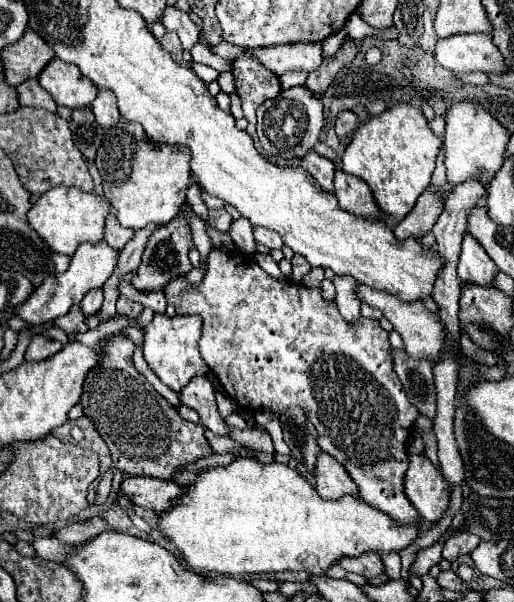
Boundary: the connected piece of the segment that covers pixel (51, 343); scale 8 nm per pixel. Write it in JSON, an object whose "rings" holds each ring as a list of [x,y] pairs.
{"rings":[[[34,336],[28,350],[26,350],[26,360],[28,362],[40,362],[40,360],[46,360],[50,358],[52,354],[56,354],[58,350],[62,348],[62,344],[58,340],[52,340],[48,336]]]}

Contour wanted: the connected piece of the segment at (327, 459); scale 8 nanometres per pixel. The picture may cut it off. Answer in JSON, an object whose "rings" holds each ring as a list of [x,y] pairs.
{"rings":[[[320,452],[314,464],[314,482],[316,482],[316,492],[324,500],[338,500],[344,494],[358,496],[356,484],[348,476],[348,472],[326,452]]]}

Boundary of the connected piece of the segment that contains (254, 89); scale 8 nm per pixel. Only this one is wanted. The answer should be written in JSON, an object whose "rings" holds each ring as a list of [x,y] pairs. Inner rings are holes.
{"rings":[[[242,54],[236,60],[232,60],[232,76],[236,86],[236,94],[242,100],[242,112],[244,118],[248,120],[248,128],[246,132],[250,134],[254,142],[255,148],[265,158],[278,164],[279,166],[287,166],[287,162],[281,161],[277,156],[266,155],[256,133],[256,108],[258,104],[262,104],[268,98],[276,98],[280,92],[279,78],[268,68],[264,68],[256,58],[252,58],[250,54]]]}

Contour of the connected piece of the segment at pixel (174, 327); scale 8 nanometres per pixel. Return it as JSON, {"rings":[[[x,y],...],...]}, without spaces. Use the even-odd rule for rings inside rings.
{"rings":[[[154,314],[152,322],[146,326],[146,338],[144,338],[144,358],[150,364],[150,368],[156,372],[156,376],[170,386],[174,392],[180,392],[190,378],[196,374],[206,374],[208,366],[204,364],[198,340],[202,336],[202,320],[200,316],[180,316],[174,318],[166,314]]]}

